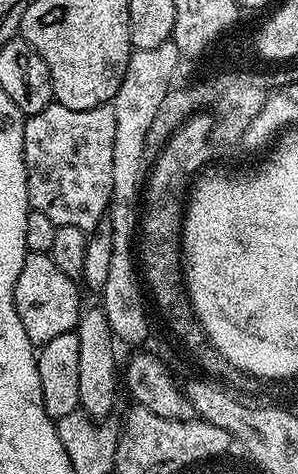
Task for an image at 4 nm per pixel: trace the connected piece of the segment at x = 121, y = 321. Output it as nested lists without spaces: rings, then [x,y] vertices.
[[[171,40],[162,43],[162,47],[135,50],[126,67],[122,87],[118,87],[116,98],[110,103],[114,111],[114,187],[106,216],[114,231],[114,251],[110,255],[106,287],[99,290],[98,297],[104,300],[102,308],[112,328],[113,337],[123,344],[125,341],[128,345],[136,345],[132,347],[143,346],[140,344],[148,337],[148,313],[144,310],[146,293],[142,288],[138,261],[134,256],[134,238],[138,233],[142,194],[146,184],[144,152],[149,148],[146,131],[173,84],[172,76],[176,73],[176,64],[181,64],[181,61],[178,47]]]

